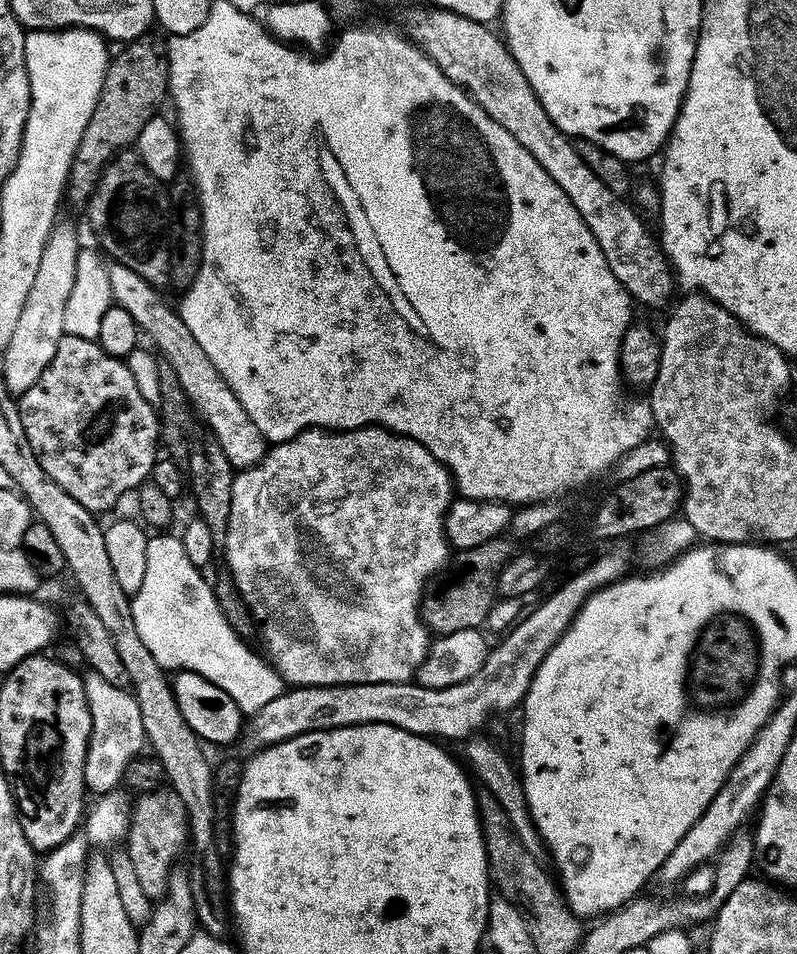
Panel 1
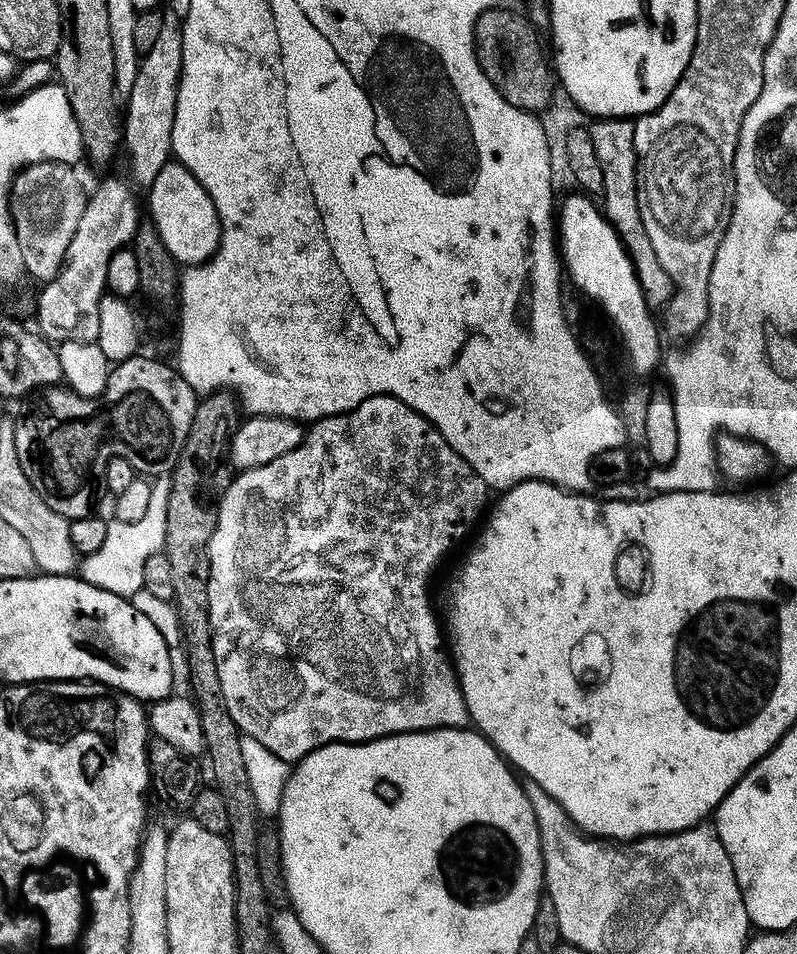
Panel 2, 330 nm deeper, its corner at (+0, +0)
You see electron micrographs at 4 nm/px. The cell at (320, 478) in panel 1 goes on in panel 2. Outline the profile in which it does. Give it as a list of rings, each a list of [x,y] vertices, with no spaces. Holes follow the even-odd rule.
[[[371,396],[348,412],[315,421],[305,431],[302,443],[294,446],[290,454],[266,462],[266,466],[243,469],[237,476],[240,477],[237,480],[235,477],[220,497],[216,529],[208,543],[208,617],[226,710],[241,733],[262,742],[278,758],[295,762],[327,744],[361,744],[363,740],[397,736],[400,732],[465,727],[469,723],[466,702],[446,647],[442,624],[440,628],[428,597],[428,587],[444,555],[455,544],[462,543],[476,519],[485,515],[490,495],[486,481],[449,446],[425,416],[419,416],[410,405],[393,396]]]

